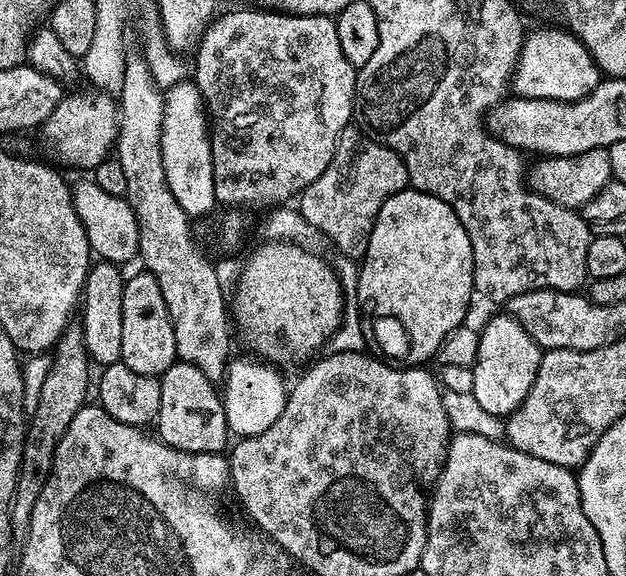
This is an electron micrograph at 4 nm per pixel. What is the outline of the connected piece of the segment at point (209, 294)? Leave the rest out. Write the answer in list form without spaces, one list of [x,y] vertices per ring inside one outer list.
[[[129,55],[124,62],[124,81],[118,93],[118,111],[120,113],[120,132],[116,135],[114,159],[122,166],[122,178],[126,178],[126,199],[137,218],[140,228],[139,259],[144,259],[143,267],[162,286],[162,299],[170,314],[174,326],[174,346],[177,357],[190,366],[198,366],[206,378],[214,382],[223,381],[228,373],[228,362],[233,355],[232,332],[230,327],[230,308],[226,303],[226,288],[218,282],[216,264],[204,257],[202,249],[192,237],[193,221],[178,206],[178,198],[170,194],[166,184],[166,170],[162,170],[162,114],[164,113],[164,92],[156,83],[143,55]]]

